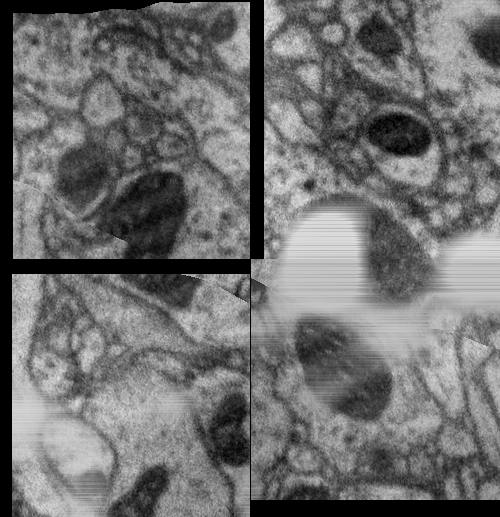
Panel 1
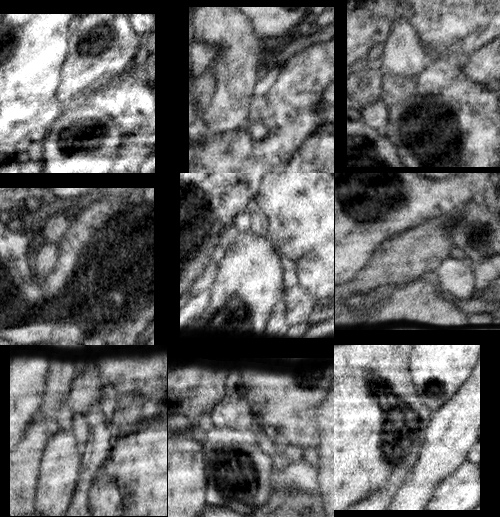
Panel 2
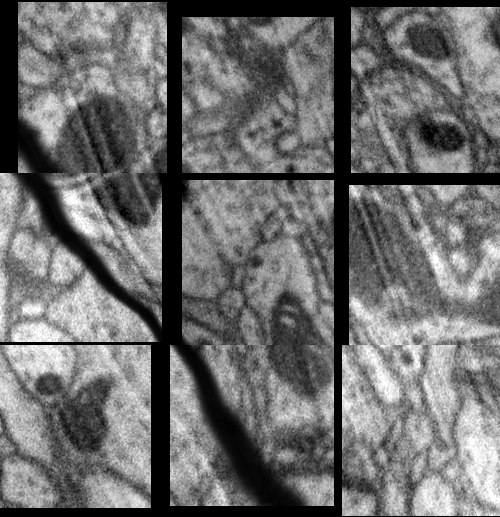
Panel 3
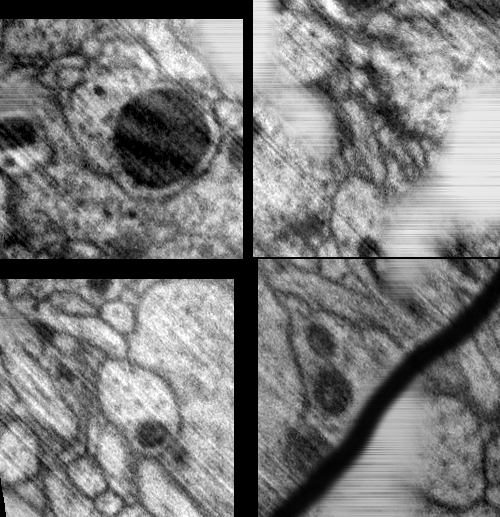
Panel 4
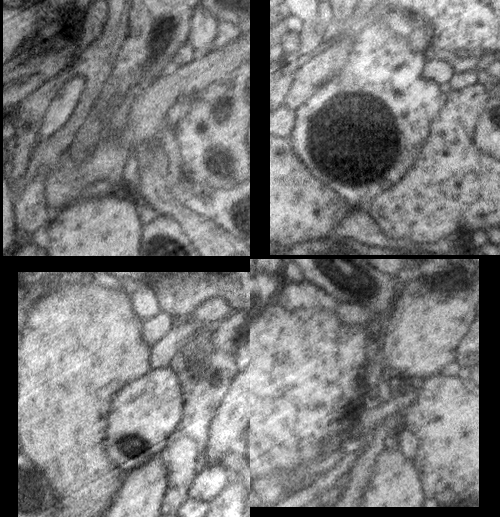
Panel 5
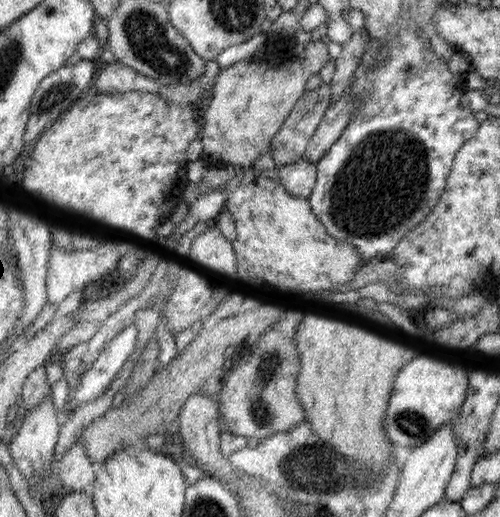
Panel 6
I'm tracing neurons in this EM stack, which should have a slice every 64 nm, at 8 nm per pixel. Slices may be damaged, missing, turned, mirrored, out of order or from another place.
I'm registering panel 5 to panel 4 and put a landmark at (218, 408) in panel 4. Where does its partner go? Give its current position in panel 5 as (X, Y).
(73, 423)

